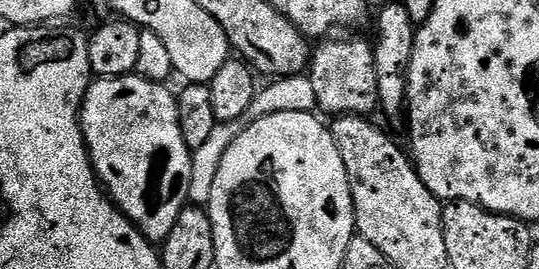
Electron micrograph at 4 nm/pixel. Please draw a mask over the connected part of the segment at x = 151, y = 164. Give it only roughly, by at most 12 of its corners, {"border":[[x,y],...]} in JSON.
{"border":[[144,30],[137,74],[80,117],[102,187],[151,242],[190,204],[173,69]]}

